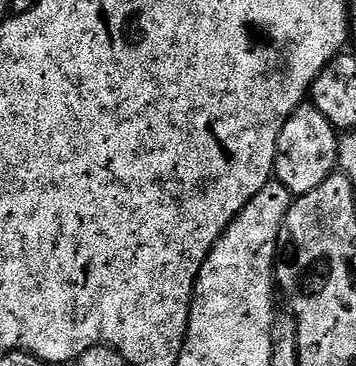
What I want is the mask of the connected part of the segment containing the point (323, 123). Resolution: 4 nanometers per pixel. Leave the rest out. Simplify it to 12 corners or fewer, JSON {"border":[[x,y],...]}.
{"border":[[313,104],[279,133],[274,177],[293,196],[339,166],[340,135]]}

